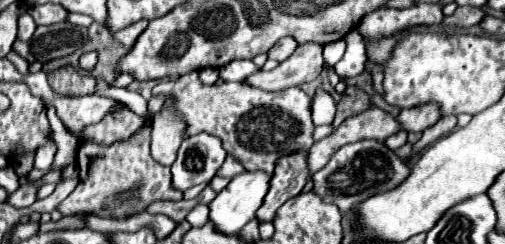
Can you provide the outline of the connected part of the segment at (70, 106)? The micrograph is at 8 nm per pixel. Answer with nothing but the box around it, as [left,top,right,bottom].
[32,90,114,136]

